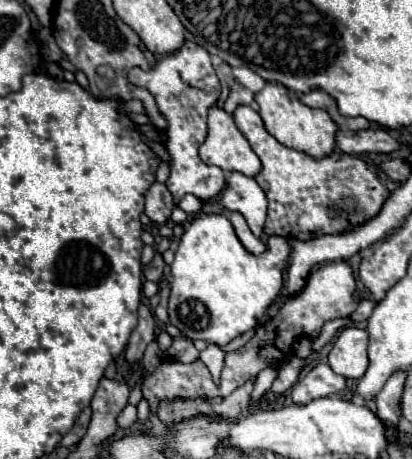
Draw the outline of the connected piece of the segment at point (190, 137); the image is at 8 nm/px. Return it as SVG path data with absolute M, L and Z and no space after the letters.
M185 42L175 54L165 56L155 68L143 72L141 68L133 68L129 72L129 80L137 86L147 88L167 118L167 150L171 154L171 176L167 180L167 188L173 194L173 202L179 204L185 194L193 194L199 200L211 200L225 188L225 172L217 166L209 166L199 158L199 146L207 136L207 110L217 102L221 94L221 86L217 74L211 66L211 58L207 50L193 42Z

